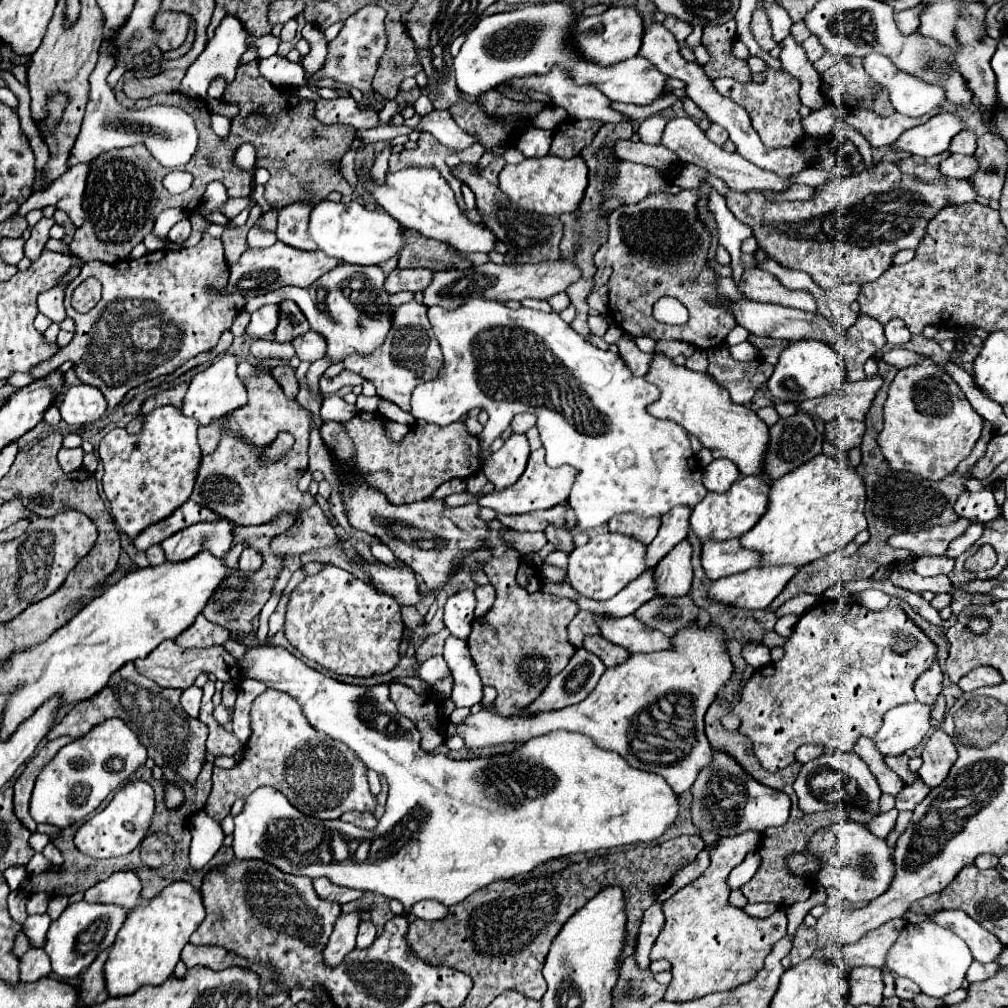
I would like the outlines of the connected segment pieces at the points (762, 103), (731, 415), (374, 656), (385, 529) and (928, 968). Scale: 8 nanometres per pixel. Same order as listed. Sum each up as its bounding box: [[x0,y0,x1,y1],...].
[[717,67,805,149],[645,353,769,477],[285,563,405,677],[341,481,489,591],[885,921,973,997]]

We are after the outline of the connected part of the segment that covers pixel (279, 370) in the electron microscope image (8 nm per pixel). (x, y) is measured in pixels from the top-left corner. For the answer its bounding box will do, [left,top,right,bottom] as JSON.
[271,365,297,399]

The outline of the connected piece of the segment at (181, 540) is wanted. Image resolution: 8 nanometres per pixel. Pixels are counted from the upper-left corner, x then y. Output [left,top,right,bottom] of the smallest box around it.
[161,519,233,561]

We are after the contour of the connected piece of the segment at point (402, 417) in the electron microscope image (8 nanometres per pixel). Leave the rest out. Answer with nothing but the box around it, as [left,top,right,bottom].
[377,399,415,427]

